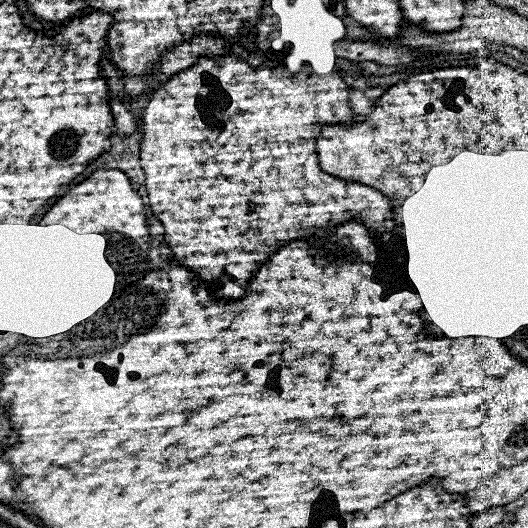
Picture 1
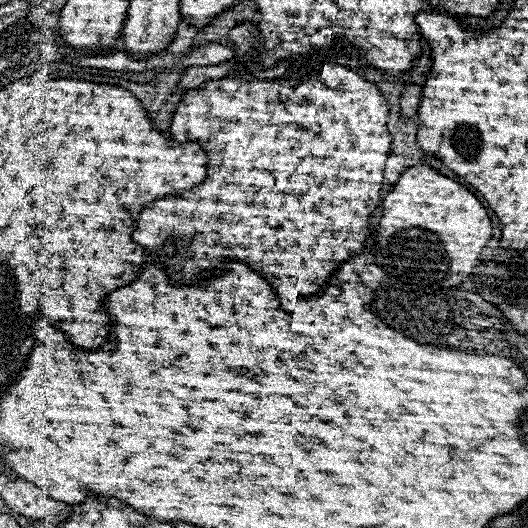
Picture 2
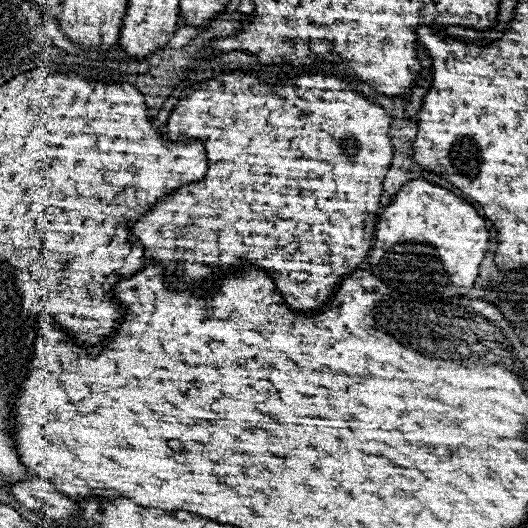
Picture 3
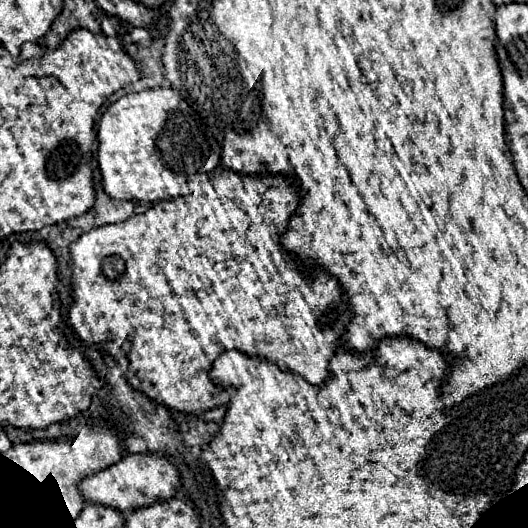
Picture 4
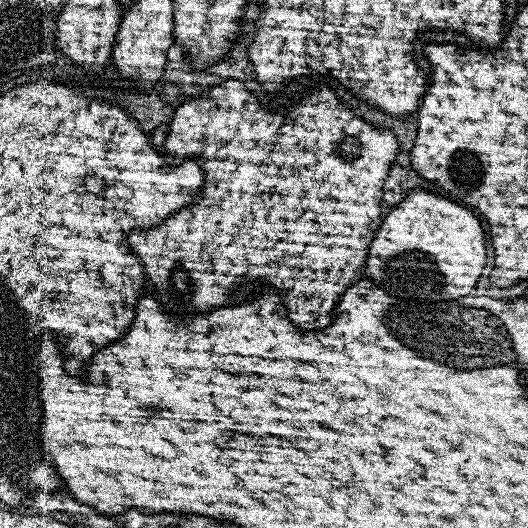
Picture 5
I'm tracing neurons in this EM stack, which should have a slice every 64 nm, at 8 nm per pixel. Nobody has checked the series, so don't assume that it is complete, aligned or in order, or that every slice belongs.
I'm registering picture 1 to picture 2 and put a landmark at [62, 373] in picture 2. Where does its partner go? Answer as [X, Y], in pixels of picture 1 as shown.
[464, 364]

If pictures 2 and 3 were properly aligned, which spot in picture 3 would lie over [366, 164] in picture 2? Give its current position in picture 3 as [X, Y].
[365, 173]

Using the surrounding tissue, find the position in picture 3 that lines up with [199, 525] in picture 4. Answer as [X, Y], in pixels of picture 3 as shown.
[76, 55]

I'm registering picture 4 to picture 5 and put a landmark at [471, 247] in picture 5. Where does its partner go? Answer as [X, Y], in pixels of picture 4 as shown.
[130, 111]

